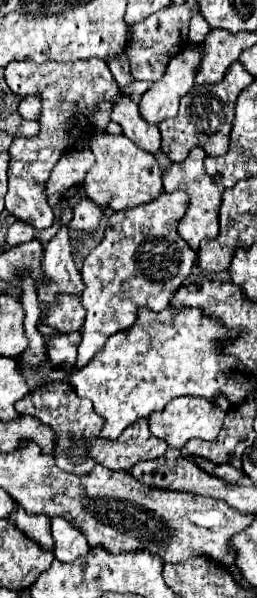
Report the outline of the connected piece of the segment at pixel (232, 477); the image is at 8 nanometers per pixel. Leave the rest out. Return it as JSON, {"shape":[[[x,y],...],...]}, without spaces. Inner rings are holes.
{"shape":[[[188,456],[190,460],[194,460],[204,472],[222,478],[224,482],[238,482],[240,480],[240,472],[236,468],[232,468],[230,464],[212,464],[210,460],[200,460],[196,456]]]}

